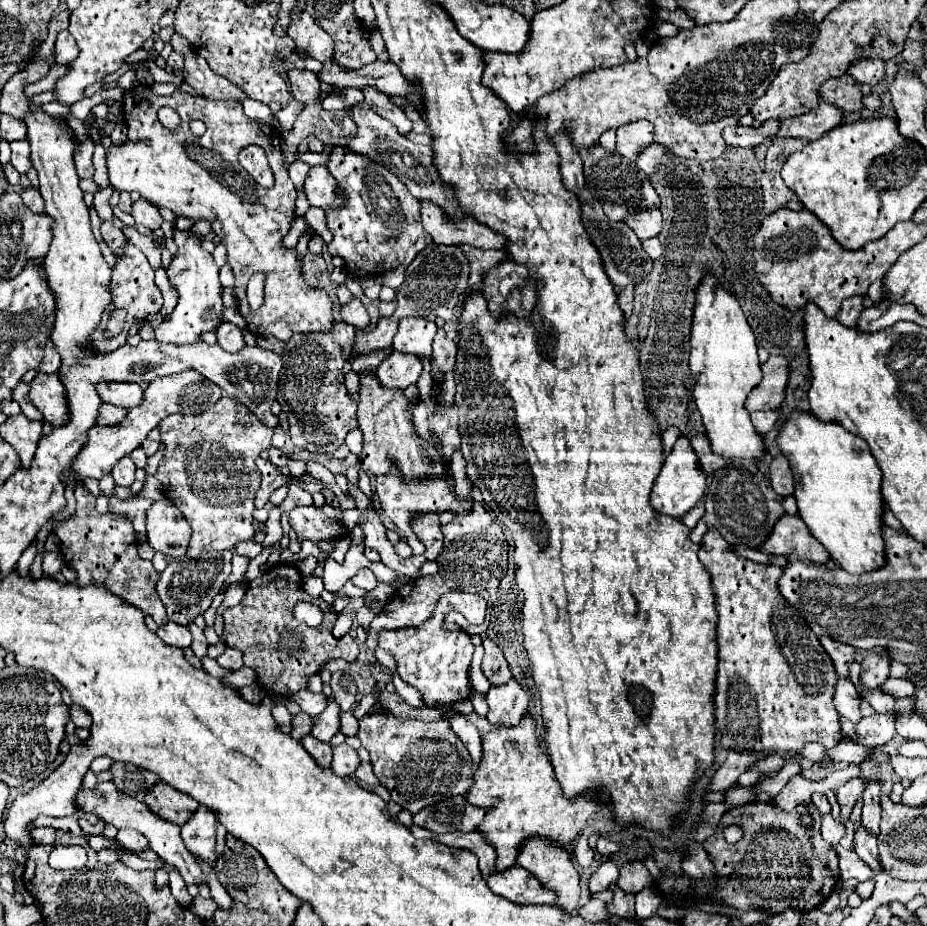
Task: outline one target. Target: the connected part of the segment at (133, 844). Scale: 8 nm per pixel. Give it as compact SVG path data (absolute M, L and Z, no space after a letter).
M120 830L118 836L116 836L116 840L122 846L126 846L126 848L130 848L134 852L140 852L140 850L144 850L148 846L148 840L144 838L144 834L140 834L136 830Z

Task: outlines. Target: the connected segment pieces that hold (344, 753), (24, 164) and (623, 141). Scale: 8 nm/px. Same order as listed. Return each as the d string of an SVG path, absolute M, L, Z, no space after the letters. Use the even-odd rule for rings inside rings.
M338 744L332 748L334 760L332 760L332 770L338 776L352 776L354 770L360 766L360 758L354 748L348 744Z
M16 140L16 142L10 142L10 148L12 148L12 166L20 172L20 174L26 174L32 164L30 164L30 146L28 146L28 140Z
M638 120L626 126L620 126L620 130L616 130L616 152L636 160L638 152L642 152L646 146L654 142L652 132L654 132L654 126L648 120Z

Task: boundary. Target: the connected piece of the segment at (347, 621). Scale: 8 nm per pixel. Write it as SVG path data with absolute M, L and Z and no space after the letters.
M340 614L338 620L336 620L336 626L334 626L334 636L340 638L344 634L348 634L352 628L352 616L350 614Z

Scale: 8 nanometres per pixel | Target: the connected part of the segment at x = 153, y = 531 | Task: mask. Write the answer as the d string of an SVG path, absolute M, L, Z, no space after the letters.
M164 498L160 502L154 502L146 516L148 544L156 552L166 554L168 558L174 560L186 558L192 528L186 522L186 518L178 512L178 508L168 498Z

